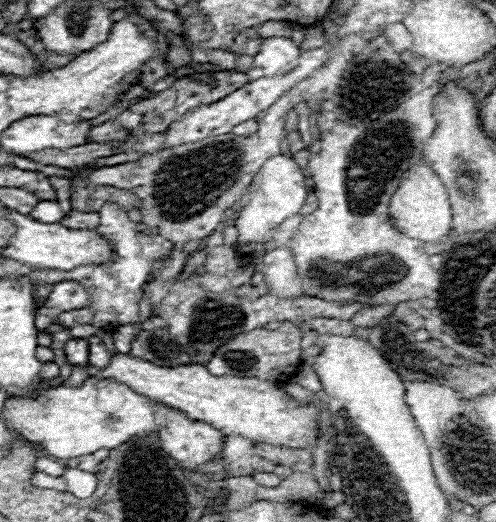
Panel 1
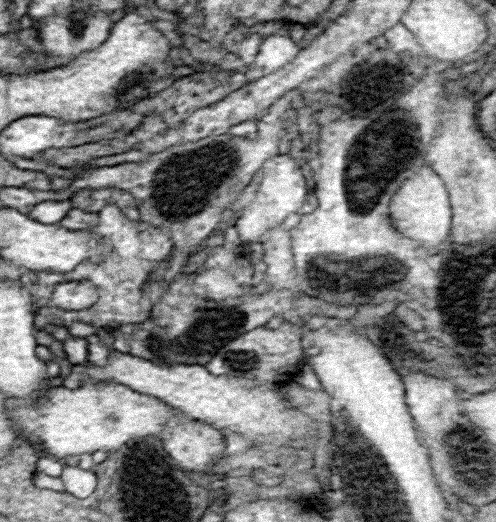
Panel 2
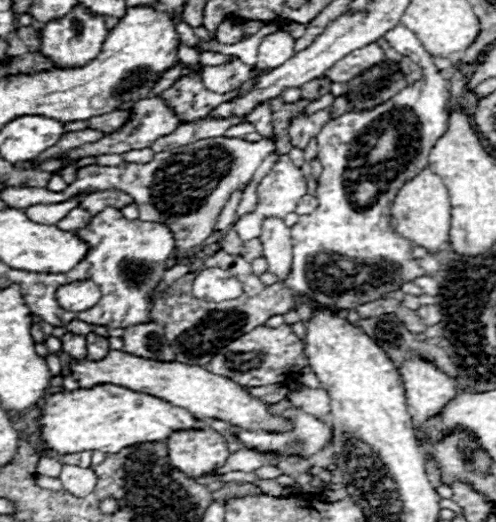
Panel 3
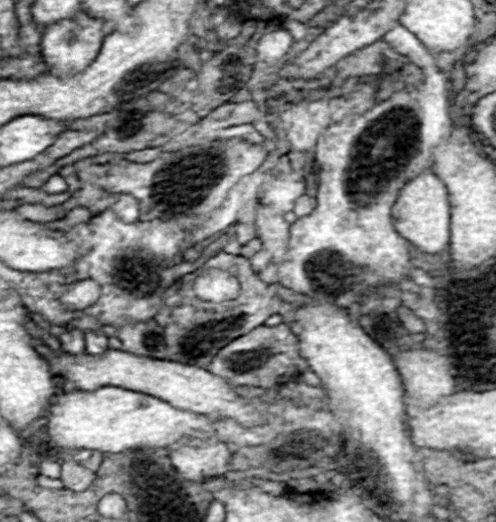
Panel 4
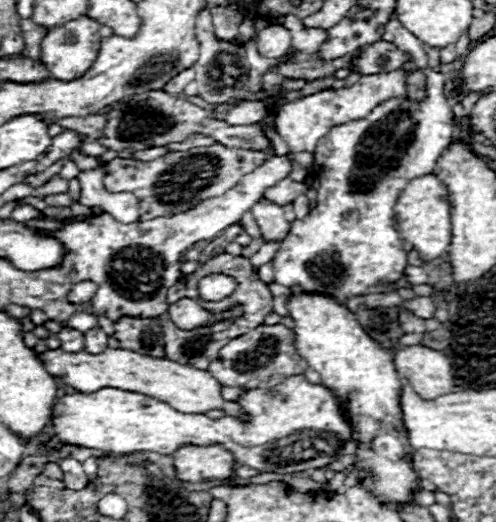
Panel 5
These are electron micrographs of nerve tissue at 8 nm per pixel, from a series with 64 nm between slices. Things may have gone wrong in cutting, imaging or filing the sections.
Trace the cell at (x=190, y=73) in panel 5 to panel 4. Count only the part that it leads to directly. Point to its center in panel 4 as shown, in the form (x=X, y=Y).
(x=181, y=76)

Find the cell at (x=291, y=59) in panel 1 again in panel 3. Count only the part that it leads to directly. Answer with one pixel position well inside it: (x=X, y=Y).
(x=276, y=49)

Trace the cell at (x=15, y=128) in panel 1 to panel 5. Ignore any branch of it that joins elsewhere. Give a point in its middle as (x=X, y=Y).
(x=20, y=141)

